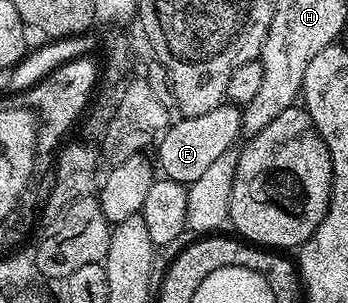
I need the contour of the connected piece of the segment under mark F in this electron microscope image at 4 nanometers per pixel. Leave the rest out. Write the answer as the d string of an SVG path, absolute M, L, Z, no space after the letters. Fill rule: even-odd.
M231 102L219 104L216 108L207 108L197 116L185 116L176 121L159 137L159 171L167 179L185 186L201 177L219 156L233 149L236 135L241 135L241 109ZM176 124L176 125L175 125ZM161 139L161 140L160 140ZM161 168L161 170L160 170Z

